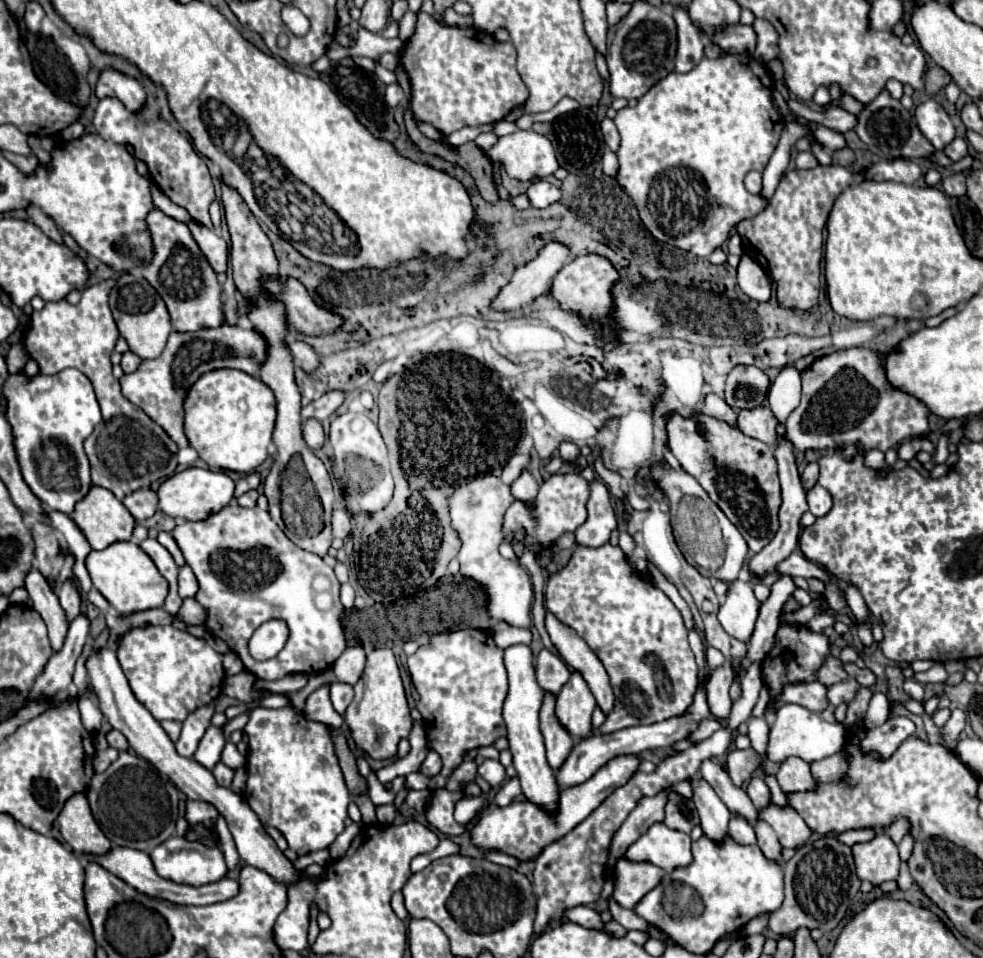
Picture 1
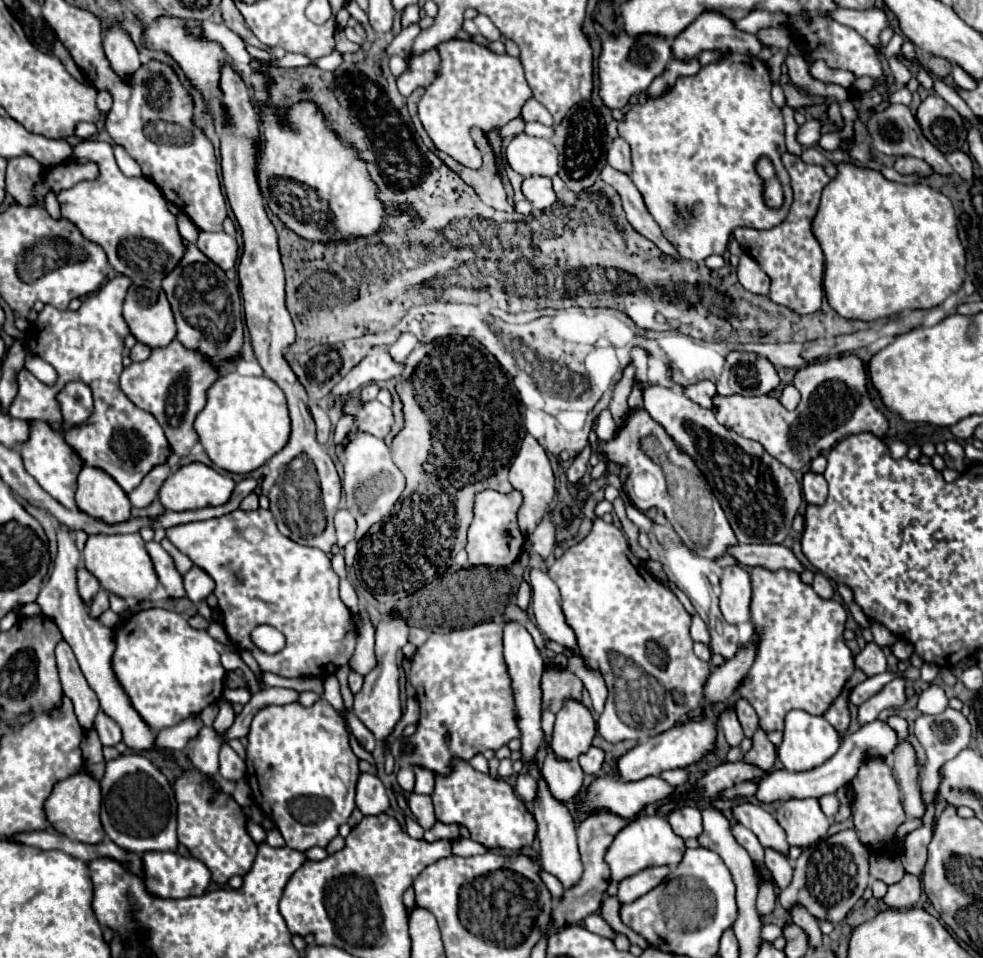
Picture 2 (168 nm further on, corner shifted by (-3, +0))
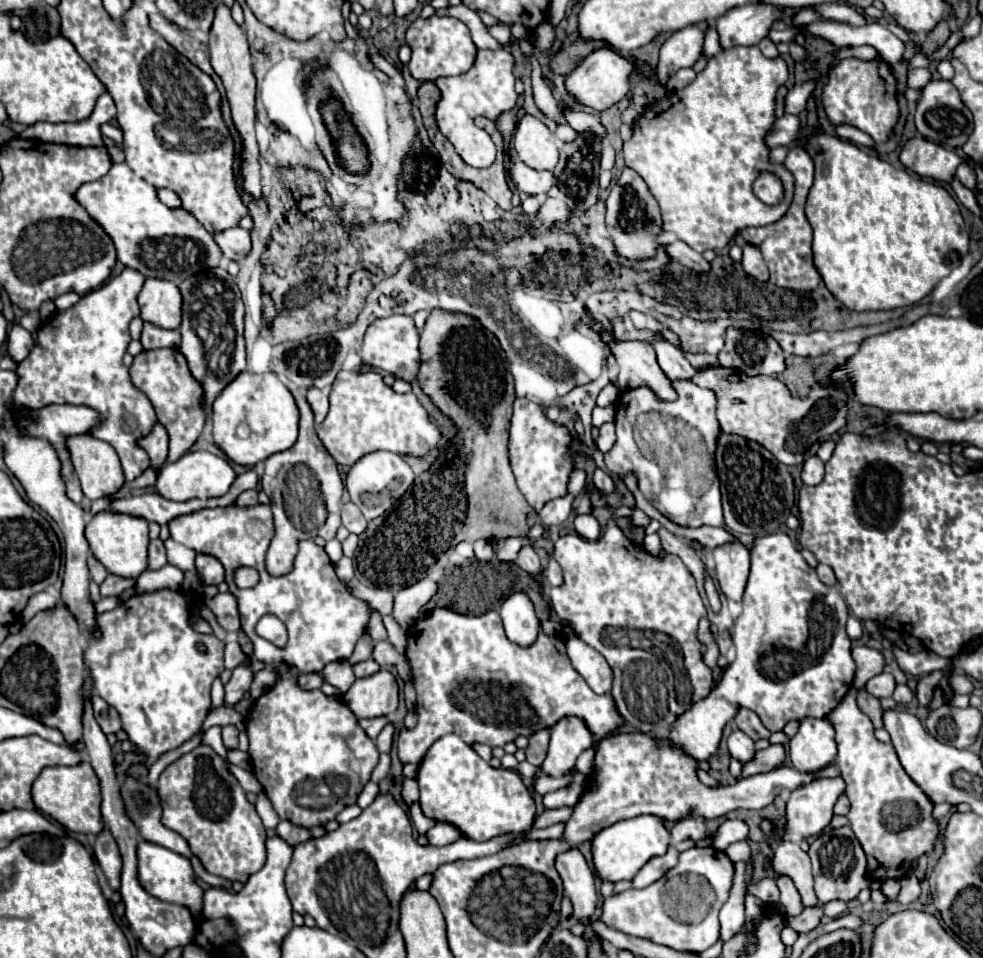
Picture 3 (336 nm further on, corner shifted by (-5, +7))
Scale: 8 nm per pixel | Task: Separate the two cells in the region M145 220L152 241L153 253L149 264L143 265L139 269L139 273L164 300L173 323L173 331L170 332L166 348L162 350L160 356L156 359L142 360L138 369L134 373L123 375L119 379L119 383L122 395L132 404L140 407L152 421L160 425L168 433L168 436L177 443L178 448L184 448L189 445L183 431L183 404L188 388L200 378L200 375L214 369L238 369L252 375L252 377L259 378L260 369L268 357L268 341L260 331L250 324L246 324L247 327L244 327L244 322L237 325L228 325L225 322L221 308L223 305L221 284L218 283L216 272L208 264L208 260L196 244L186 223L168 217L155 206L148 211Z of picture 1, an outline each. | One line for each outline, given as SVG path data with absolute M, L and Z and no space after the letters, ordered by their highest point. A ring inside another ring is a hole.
M152 207L145 218L152 241L152 258L139 273L160 294L170 314L173 330L192 332L198 329L218 327L225 323L221 308L221 284L216 272L208 264L196 244L186 223L165 215L158 207Z
M225 322L218 327L203 328L192 332L173 330L170 332L166 348L162 350L160 356L156 357L156 359L142 360L134 373L125 374L119 379L122 395L132 404L140 407L152 421L160 425L168 433L168 436L177 443L178 448L184 448L189 445L186 434L183 431L183 404L188 388L200 378L200 375L214 369L231 368L259 378L260 369L268 357L268 341L254 326L246 324L247 327L244 327L243 323L228 325Z

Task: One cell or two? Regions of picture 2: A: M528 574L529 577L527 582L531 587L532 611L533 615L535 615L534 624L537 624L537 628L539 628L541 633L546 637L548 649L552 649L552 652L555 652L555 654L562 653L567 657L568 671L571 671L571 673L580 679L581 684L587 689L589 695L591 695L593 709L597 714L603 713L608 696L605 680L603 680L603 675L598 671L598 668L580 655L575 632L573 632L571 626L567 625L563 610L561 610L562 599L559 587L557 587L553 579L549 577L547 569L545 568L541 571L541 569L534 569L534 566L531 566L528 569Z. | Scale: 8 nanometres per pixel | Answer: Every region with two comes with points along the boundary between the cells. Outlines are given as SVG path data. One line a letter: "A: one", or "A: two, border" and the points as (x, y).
A: two, border (547, 641), (559, 642), (579, 654)

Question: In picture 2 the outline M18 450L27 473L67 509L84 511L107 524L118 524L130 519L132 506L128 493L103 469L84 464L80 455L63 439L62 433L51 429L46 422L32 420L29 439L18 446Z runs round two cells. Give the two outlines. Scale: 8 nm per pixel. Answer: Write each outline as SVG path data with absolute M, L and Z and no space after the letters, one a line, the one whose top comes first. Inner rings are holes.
M32 420L29 439L18 446L18 450L27 473L34 477L37 483L59 504L71 509L71 511L78 510L75 492L77 478L83 468L84 461L63 439L62 433L51 429L50 425L44 421Z
M83 464L77 478L75 502L80 511L91 517L118 524L128 521L132 506L128 493L103 469Z

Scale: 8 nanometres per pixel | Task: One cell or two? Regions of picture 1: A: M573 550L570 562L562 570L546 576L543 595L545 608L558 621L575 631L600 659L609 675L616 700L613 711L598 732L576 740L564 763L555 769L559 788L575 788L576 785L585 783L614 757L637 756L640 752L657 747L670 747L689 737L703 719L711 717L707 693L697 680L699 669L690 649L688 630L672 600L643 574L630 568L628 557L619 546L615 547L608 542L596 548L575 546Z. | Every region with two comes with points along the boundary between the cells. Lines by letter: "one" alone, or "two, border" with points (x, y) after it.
A: two, border (699, 686), (691, 704), (679, 716), (655, 723), (634, 724), (607, 734), (596, 732)

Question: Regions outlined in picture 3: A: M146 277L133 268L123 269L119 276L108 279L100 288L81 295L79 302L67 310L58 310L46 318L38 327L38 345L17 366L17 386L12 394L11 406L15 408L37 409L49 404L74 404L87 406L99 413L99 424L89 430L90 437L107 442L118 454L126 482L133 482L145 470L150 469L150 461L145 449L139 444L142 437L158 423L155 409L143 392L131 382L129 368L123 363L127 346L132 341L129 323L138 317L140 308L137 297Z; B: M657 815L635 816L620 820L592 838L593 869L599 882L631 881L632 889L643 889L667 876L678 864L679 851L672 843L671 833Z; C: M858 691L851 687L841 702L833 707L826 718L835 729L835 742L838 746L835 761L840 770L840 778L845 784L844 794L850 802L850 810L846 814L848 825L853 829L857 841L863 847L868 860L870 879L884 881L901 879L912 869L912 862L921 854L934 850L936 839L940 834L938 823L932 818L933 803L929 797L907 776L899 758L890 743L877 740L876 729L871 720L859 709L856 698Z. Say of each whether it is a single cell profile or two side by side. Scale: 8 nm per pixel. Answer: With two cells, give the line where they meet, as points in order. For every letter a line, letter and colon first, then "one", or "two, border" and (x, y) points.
A: one
B: two, border (672, 843), (664, 853), (652, 857), (631, 880)
C: one

